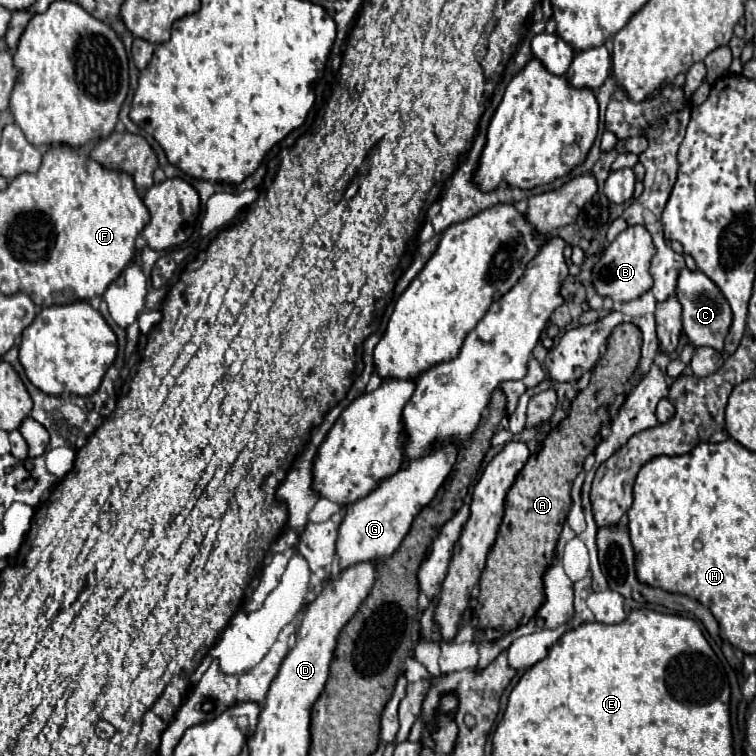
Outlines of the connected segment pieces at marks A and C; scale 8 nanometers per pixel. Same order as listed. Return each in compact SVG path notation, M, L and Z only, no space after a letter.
M633 323L617 325L609 337L605 355L593 369L589 385L579 391L569 415L563 419L563 423L559 423L555 431L545 437L537 457L525 463L513 487L509 489L503 523L499 527L495 545L487 555L487 565L479 581L481 593L475 607L479 629L493 627L501 633L509 633L519 625L525 625L537 613L539 605L543 605L543 575L549 567L549 559L553 557L559 533L571 509L573 479L583 471L585 457L595 451L599 443L599 431L603 423L609 421L609 405L619 393L623 393L623 385L635 373L639 357L639 327Z
M683 269L683 273L679 275L677 297L683 305L683 331L689 337L689 341L695 347L707 345L717 351L723 351L723 341L731 327L731 309L729 309L725 297L719 293L717 285L701 271Z

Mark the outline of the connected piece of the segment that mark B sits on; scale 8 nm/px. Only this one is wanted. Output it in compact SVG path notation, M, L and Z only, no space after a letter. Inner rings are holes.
M643 225L627 227L623 233L615 237L613 243L603 251L601 259L593 267L593 287L601 297L611 297L617 303L633 301L641 297L645 291L651 289L653 279L649 275L649 263L655 255L655 247L651 241L651 235Z

